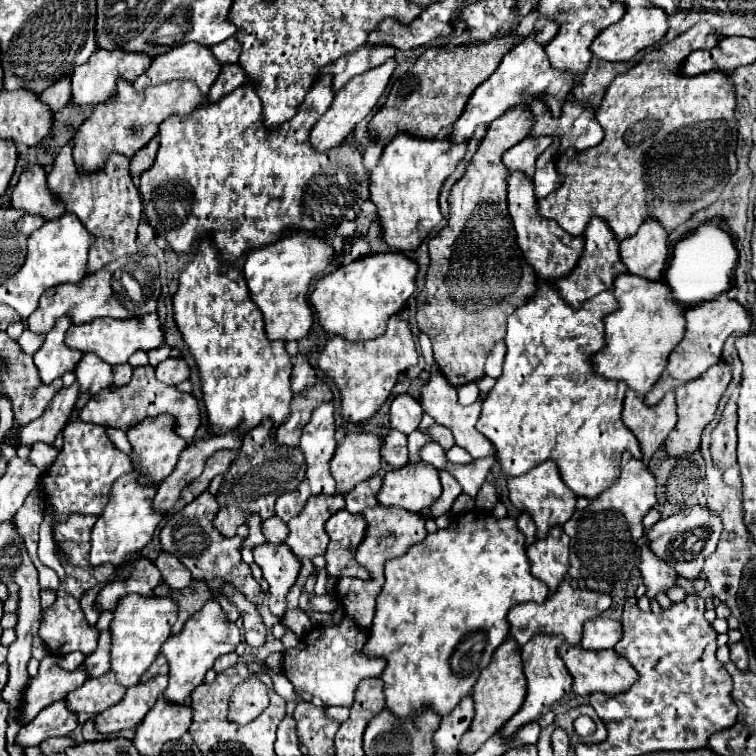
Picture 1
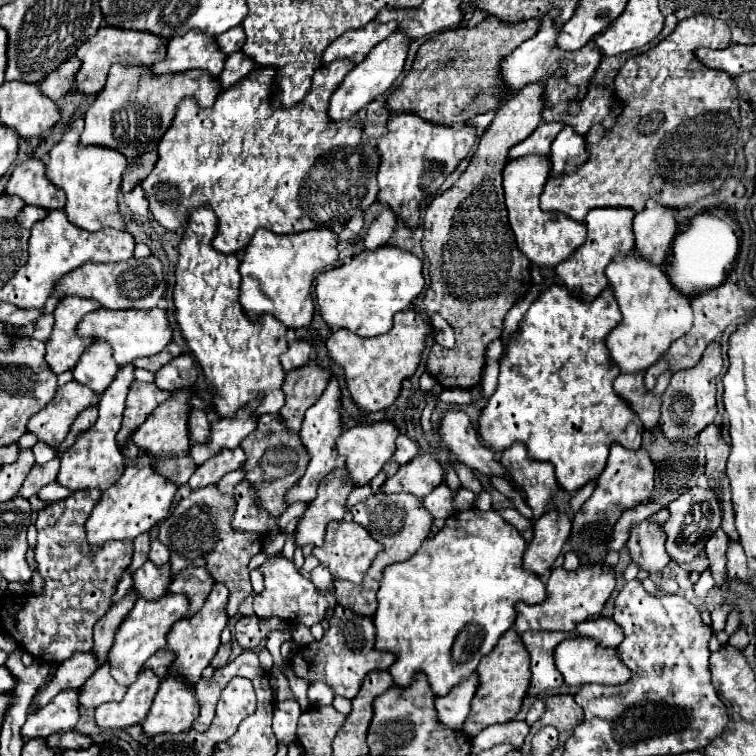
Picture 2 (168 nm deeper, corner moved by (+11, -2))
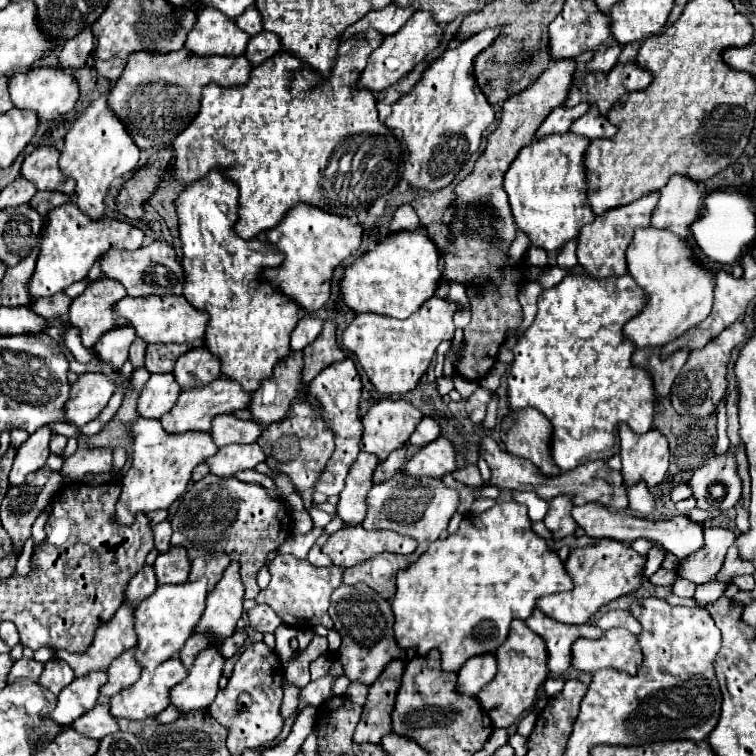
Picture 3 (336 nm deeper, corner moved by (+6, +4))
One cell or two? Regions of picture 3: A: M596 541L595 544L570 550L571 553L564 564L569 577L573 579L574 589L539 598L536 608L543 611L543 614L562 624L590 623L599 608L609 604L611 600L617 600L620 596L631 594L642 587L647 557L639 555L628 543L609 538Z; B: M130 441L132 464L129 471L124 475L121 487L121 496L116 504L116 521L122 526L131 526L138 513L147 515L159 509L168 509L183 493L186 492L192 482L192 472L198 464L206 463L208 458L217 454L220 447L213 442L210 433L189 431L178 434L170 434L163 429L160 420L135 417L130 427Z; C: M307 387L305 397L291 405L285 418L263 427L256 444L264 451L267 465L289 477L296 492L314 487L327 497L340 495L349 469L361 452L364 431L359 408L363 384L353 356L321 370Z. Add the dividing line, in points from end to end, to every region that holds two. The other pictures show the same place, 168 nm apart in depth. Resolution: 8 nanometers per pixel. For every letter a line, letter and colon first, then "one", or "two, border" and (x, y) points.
A: one
B: one
C: two, border (304, 397), (312, 398), (317, 403), (334, 441), (333, 450), (314, 486)

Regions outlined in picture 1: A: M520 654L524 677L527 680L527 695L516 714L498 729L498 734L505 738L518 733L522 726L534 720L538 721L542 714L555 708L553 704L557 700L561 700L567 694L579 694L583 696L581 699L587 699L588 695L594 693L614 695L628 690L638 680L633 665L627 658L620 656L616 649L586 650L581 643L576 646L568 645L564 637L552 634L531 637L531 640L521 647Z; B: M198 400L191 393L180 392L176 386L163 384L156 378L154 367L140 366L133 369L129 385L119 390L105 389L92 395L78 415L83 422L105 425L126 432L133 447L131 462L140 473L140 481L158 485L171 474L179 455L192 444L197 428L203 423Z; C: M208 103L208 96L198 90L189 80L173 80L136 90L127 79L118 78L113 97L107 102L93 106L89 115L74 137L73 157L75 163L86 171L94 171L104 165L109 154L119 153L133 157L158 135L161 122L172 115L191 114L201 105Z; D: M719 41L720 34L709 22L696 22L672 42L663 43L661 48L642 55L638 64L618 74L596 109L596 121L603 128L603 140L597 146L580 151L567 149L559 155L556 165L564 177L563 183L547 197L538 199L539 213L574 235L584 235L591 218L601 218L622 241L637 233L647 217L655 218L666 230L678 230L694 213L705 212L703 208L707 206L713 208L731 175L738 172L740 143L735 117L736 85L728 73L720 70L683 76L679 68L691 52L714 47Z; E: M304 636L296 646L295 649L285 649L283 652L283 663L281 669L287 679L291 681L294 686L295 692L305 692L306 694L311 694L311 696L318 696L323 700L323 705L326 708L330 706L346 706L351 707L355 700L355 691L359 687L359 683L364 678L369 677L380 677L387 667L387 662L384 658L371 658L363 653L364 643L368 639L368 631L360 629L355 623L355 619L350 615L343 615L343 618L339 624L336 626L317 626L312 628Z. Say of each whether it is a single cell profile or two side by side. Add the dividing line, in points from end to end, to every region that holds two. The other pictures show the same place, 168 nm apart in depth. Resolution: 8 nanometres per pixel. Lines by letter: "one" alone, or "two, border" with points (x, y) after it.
A: two, border (564, 641), (557, 650), (563, 665), (572, 678), (572, 693)
B: two, border (125, 431), (146, 417), (169, 413), (174, 418), (175, 431), (188, 444)
C: one
D: one
E: one

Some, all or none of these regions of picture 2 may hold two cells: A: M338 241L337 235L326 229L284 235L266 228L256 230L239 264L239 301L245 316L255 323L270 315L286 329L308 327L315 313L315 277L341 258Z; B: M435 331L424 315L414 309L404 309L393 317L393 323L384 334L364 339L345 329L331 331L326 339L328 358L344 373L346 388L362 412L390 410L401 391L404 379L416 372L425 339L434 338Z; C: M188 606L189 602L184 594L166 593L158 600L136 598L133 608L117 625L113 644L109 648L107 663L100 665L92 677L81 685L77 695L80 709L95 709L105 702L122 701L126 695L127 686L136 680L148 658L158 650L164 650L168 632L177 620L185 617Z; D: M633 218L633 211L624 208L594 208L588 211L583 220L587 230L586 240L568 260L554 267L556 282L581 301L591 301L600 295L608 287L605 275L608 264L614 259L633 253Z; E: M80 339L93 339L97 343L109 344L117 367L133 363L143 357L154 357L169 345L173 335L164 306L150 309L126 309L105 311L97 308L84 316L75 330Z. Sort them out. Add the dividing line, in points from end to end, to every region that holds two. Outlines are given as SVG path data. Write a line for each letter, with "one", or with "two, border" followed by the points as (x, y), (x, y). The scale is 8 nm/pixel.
A: one
B: one
C: two, border (108, 663), (111, 676), (118, 683), (126, 687)
D: one
E: one

